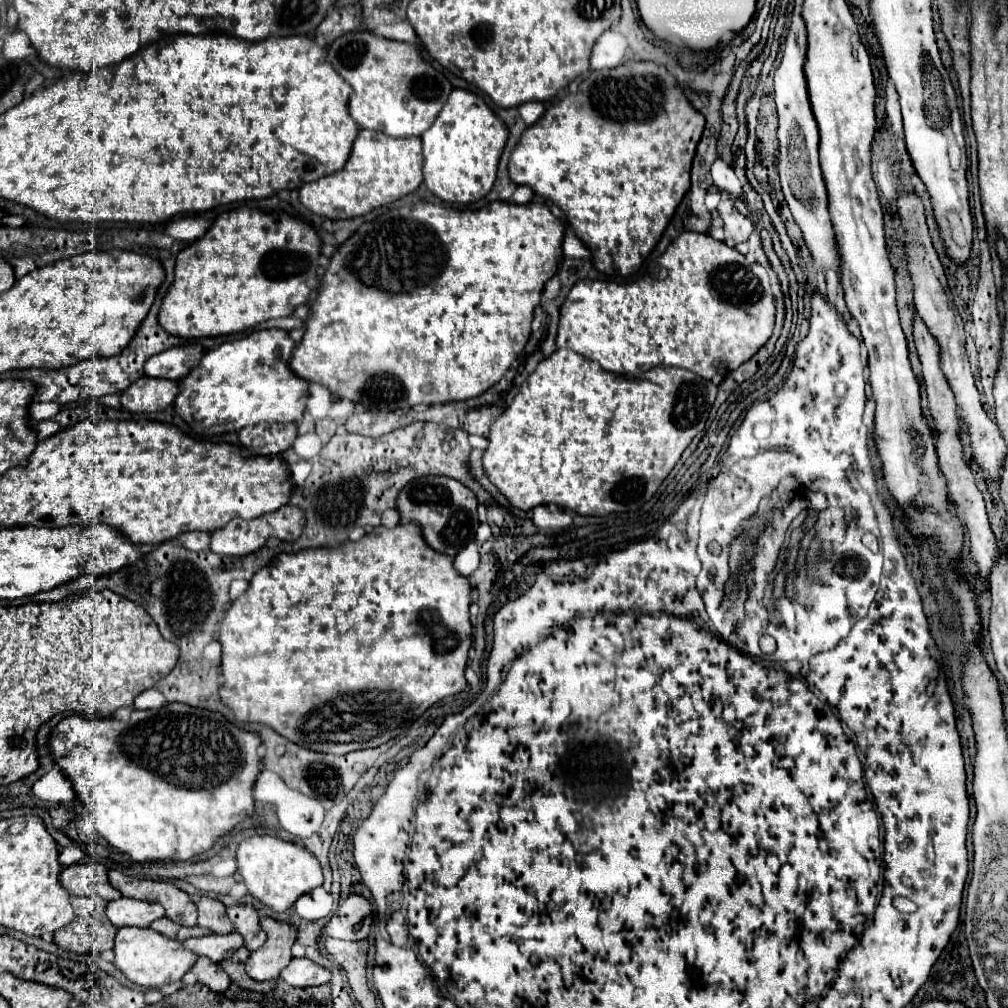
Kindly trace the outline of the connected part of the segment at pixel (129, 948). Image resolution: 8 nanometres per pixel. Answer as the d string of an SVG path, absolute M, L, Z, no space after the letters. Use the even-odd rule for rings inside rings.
M119 928L115 938L115 966L141 988L163 988L183 978L185 972L197 962L197 954L191 954L179 940L171 940L151 928Z

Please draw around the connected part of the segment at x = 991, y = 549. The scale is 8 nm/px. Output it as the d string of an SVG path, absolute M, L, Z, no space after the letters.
M915 314L913 318L913 340L915 340L915 348L917 348L917 354L919 354L919 360L923 364L923 378L925 378L925 386L927 386L927 398L929 398L929 408L931 408L931 416L935 420L935 426L939 430L939 436L937 436L937 456L939 456L939 464L941 464L941 470L947 478L947 486L951 490L951 498L955 502L955 506L959 508L961 506L961 514L959 518L965 522L967 530L969 530L969 544L971 544L971 554L979 566L979 576L989 576L993 564L995 564L995 558L999 554L997 550L997 540L991 532L991 526L987 522L987 512L985 512L985 502L983 502L983 496L981 492L977 490L975 486L975 480L973 480L973 474L963 458L963 446L961 446L961 440L959 440L959 418L957 418L957 406L955 406L955 396L951 392L951 386L941 370L941 362L939 362L939 344L935 342L935 338L931 336L931 332L927 330L925 322L919 318L919 314Z

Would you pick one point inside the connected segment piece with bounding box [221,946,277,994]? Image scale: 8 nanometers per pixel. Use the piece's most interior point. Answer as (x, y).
(234, 965)

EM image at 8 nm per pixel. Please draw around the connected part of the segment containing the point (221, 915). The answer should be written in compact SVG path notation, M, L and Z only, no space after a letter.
M203 896L197 902L197 908L199 908L199 926L211 928L215 934L227 934L235 928L235 926L231 926L231 920L227 918L223 902Z

